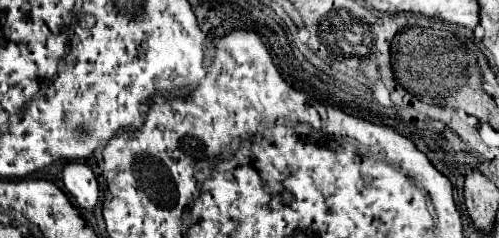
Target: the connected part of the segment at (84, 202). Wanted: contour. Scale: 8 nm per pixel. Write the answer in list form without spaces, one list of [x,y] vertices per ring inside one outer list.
[[[67,163],[63,169],[65,189],[75,197],[81,209],[93,211],[99,199],[99,185],[93,171],[83,163]]]

